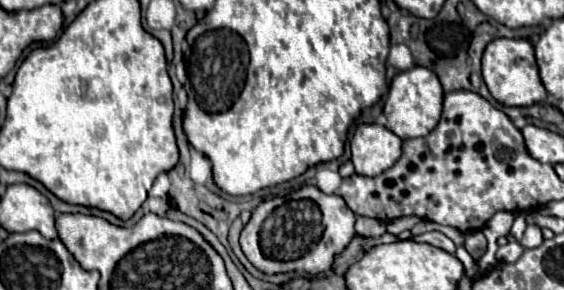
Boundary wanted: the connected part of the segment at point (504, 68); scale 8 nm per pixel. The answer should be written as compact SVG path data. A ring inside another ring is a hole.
M494 39L488 43L482 57L482 75L492 97L506 107L528 107L548 95L538 73L534 47L526 39Z

